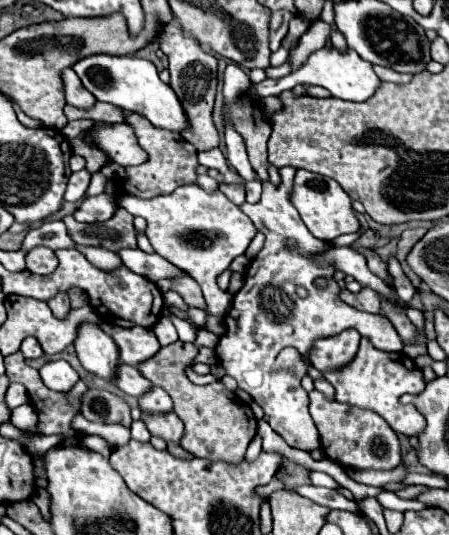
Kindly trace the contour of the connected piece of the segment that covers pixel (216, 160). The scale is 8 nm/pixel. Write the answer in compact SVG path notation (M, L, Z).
M213 148L213 150L207 150L207 152L199 152L197 156L200 165L209 169L219 170L220 174L223 174L223 182L225 184L241 182L241 178L229 170L227 160L219 148Z

